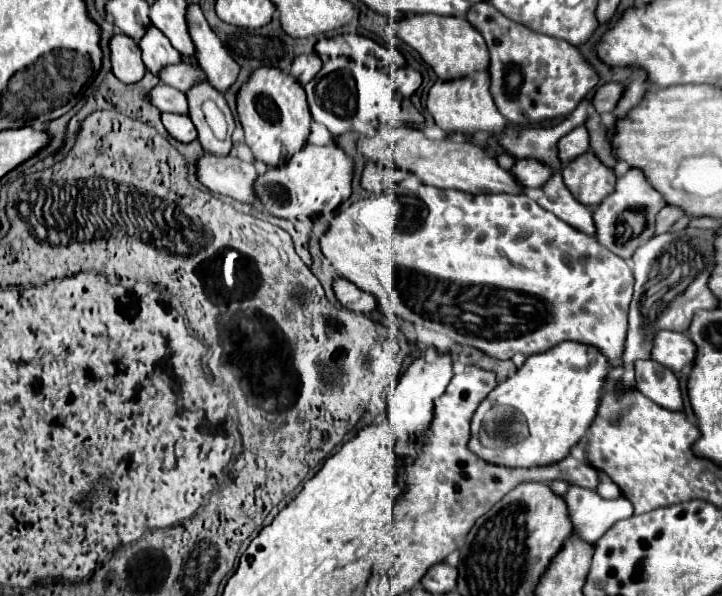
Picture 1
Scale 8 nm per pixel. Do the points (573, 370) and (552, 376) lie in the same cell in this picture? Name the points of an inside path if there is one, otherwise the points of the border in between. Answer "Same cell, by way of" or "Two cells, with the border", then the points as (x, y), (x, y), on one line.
Same cell, by way of (562, 370)

